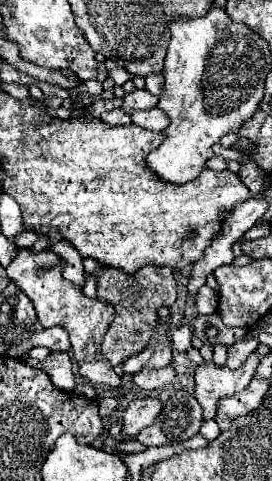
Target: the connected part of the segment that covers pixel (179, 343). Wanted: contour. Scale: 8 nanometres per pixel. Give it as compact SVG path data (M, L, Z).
M180 326L180 328L176 328L176 330L172 332L172 346L174 346L178 352L182 352L182 350L184 350L184 340L186 340L186 342L188 342L186 348L192 348L192 344L190 344L190 336L192 336L192 332L190 332L188 326Z

